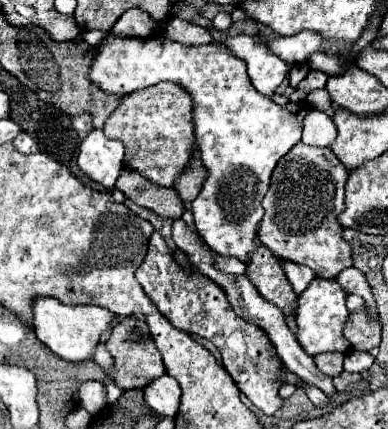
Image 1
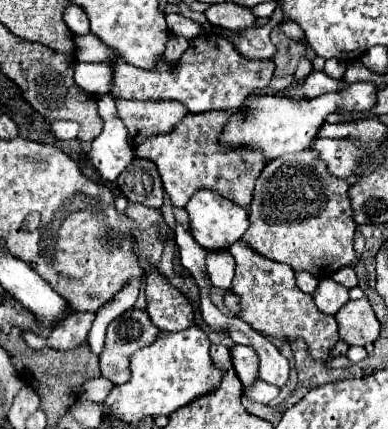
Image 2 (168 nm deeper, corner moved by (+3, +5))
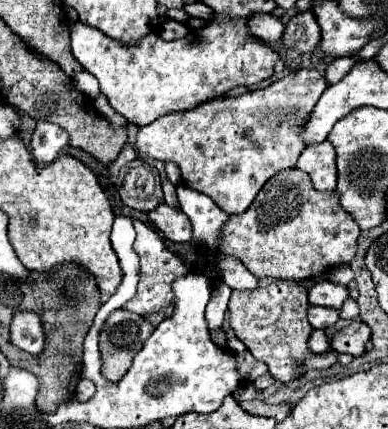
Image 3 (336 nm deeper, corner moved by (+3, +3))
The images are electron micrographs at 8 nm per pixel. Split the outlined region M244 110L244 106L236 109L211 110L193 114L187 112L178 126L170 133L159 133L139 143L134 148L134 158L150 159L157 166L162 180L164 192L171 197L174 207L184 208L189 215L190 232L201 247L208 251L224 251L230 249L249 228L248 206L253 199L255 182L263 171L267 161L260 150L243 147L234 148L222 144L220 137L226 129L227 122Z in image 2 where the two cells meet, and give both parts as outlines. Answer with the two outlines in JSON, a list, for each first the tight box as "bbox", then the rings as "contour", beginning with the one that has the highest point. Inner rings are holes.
[{"bbox":[134,106,268,208],"contour":[[[244,106],[197,114],[187,112],[170,133],[148,137],[134,148],[134,158],[150,159],[155,163],[164,192],[171,197],[174,207],[186,207],[195,191],[212,189],[238,207],[248,208],[253,199],[255,182],[268,162],[260,150],[225,146],[220,140],[227,122],[242,110]]]},{"bbox":[184,189,249,251],"contour":[[[212,189],[195,191],[184,207],[189,215],[190,232],[201,247],[208,251],[230,249],[249,228],[248,208],[238,207]]]}]

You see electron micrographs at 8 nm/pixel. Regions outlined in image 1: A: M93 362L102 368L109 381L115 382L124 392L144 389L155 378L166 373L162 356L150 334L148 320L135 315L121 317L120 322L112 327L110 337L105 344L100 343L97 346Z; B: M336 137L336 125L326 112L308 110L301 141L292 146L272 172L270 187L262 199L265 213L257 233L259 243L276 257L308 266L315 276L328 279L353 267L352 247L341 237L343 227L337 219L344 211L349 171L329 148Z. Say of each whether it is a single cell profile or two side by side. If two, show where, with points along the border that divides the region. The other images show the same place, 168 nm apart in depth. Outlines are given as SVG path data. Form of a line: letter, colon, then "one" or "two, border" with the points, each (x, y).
A: two, border (105, 344), (105, 348), (114, 362), (112, 375), (115, 381)
B: two, border (300, 141), (311, 145), (328, 147)

